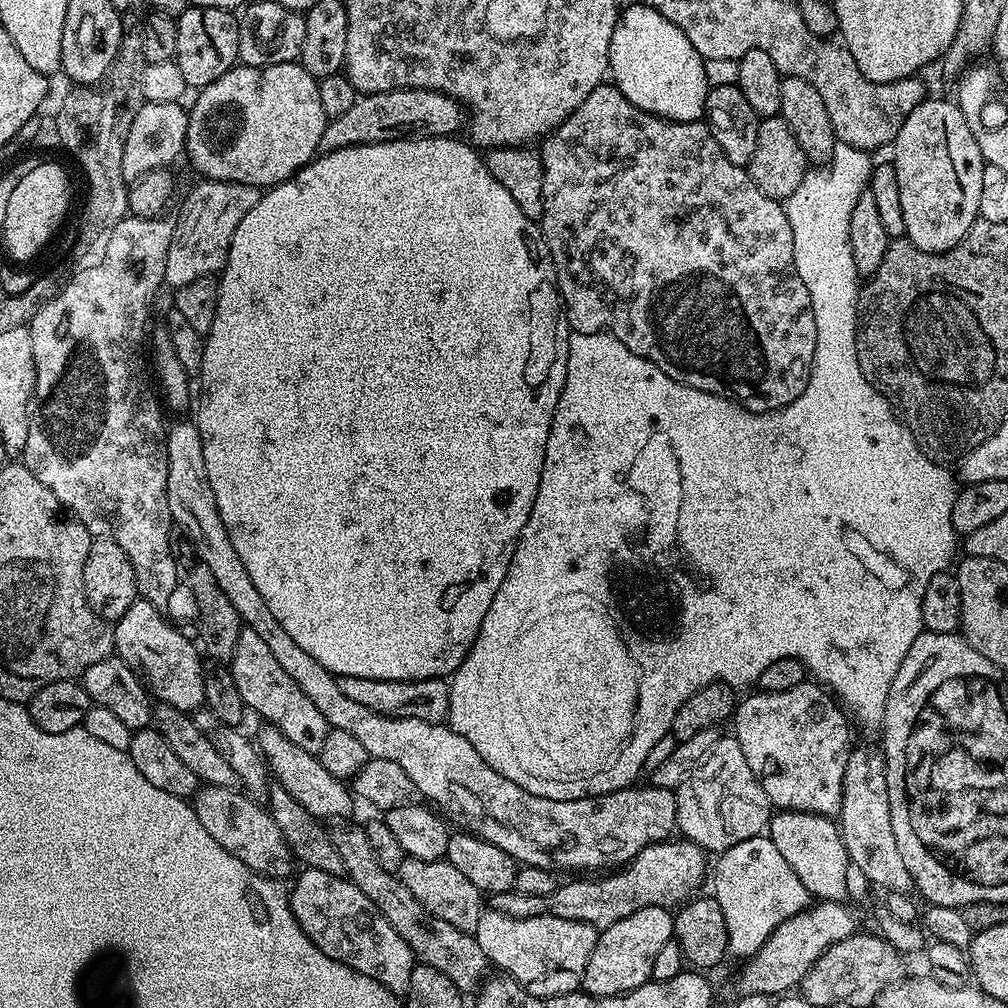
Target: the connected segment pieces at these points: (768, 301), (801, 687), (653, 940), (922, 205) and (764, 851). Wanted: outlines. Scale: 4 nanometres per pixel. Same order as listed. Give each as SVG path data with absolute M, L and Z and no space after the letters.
M605 82L594 89L590 98L586 98L586 102L582 102L582 106L578 106L578 110L574 110L574 114L570 114L570 118L566 118L566 122L562 122L553 132L549 132L543 144L544 148L539 149L542 158L542 214L538 221L538 227L542 233L543 243L546 245L547 255L550 257L551 267L554 269L563 315L564 312L568 315L569 329L578 332L601 330L611 332L627 348L634 350L634 354L654 362L654 366L658 366L658 370L670 374L670 378L682 382L687 388L702 390L720 396L724 400L731 400L733 404L739 404L748 412L773 412L784 408L790 402L794 402L794 398L801 396L805 386L808 385L816 353L816 327L814 326L814 310L810 306L810 294L806 290L802 278L798 278L794 266L794 230L790 230L790 218L786 218L786 210L781 201L770 198L766 194L762 194L762 190L758 190L758 186L750 178L747 168L734 166L734 162L730 162L730 158L726 158L726 154L722 154L722 146L718 146L718 142L714 142L714 134L710 134L707 123L698 120L694 122L663 120L662 117L650 114L646 110L638 110L638 106L634 106L634 102L630 102L630 98L626 98L626 94L622 94L622 90L618 90L615 84Z
M816 682L799 684L794 686L794 690L781 692L756 690L753 693L753 696L748 696L745 700L743 697L736 705L734 735L738 746L742 746L742 754L746 754L746 762L750 762L750 770L756 772L762 790L766 790L766 798L772 803L773 809L813 812L829 818L839 817L846 762L850 751L849 717L845 709Z
M646 906L642 910L634 910L634 914L622 918L622 922L614 922L614 926L603 929L596 937L594 954L590 954L590 962L586 966L586 974L582 985L583 991L590 996L621 996L624 992L629 992L648 983L652 979L654 957L660 953L662 946L666 946L666 942L674 939L673 919L673 913L667 908Z
M925 98L921 104L914 106L906 122L902 122L902 130L898 130L894 141L898 194L902 197L902 218L906 218L904 236L911 244L918 246L920 252L945 252L958 246L980 215L982 170L985 166L982 150L959 104L948 100Z
M767 834L746 838L746 842L738 842L738 846L730 846L725 852L719 853L714 860L714 871L710 876L710 884L711 880L713 888L711 891L714 893L718 906L722 906L722 918L726 918L728 950L733 957L735 955L744 956L743 958L755 956L762 950L766 938L775 928L782 926L782 922L786 922L786 918L794 918L794 914L804 912L810 906L806 886L802 886L798 874L794 874L794 870L790 870L786 858L782 858L782 854L778 854L778 846L774 846L772 837Z

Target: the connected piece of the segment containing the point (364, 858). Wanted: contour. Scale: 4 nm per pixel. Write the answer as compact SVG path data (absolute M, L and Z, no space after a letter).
M363 827L340 828L337 832L333 831L331 837L338 850L338 858L342 858L344 876L358 886L358 890L362 890L362 894L366 894L374 906L378 906L382 918L386 918L386 922L390 922L390 926L402 934L417 961L434 966L434 970L442 970L442 974L446 974L446 978L450 978L450 982L454 982L462 994L475 993L490 972L486 954L482 954L482 946L478 946L475 935L450 926L450 922L442 922L442 918L431 916L420 905L418 898L414 898L414 894L402 886L397 873L388 873L382 868Z

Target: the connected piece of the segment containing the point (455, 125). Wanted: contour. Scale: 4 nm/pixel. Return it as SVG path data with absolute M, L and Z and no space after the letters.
M390 88L387 92L369 92L357 95L354 107L347 114L328 121L326 130L322 130L320 152L330 154L334 150L353 148L359 144L377 144L391 140L406 140L409 138L452 138L456 131L466 124L465 109L454 98L441 92L425 88Z

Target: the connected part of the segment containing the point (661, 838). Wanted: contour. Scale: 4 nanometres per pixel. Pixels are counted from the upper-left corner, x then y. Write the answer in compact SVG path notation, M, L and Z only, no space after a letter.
M276 652L274 659L298 682L302 694L318 706L322 718L326 718L329 729L344 730L354 734L365 746L371 758L386 758L386 762L394 762L406 770L406 778L418 786L421 797L429 805L435 806L457 829L471 832L472 835L498 846L498 850L506 850L521 865L529 864L549 870L560 868L600 868L596 870L612 870L633 860L646 846L667 841L676 826L676 793L670 788L654 788L651 786L629 786L619 788L617 792L601 796L587 796L573 800L555 800L542 798L538 794L530 794L530 790L522 790L518 782L510 782L510 778L502 778L494 766L490 766L466 742L462 734L458 734L447 723L419 720L413 716L383 716L351 698L346 698L340 689L340 681L322 666L303 652Z

